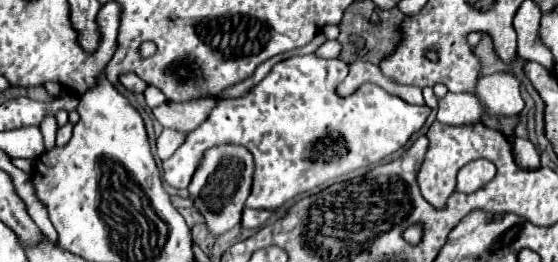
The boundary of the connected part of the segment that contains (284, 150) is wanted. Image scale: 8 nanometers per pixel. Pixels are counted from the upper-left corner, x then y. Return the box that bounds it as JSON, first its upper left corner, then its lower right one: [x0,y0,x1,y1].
[162,54,430,210]

